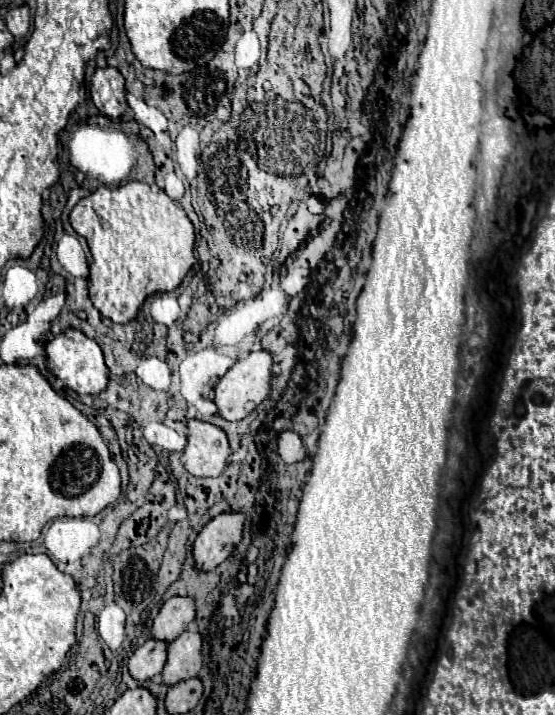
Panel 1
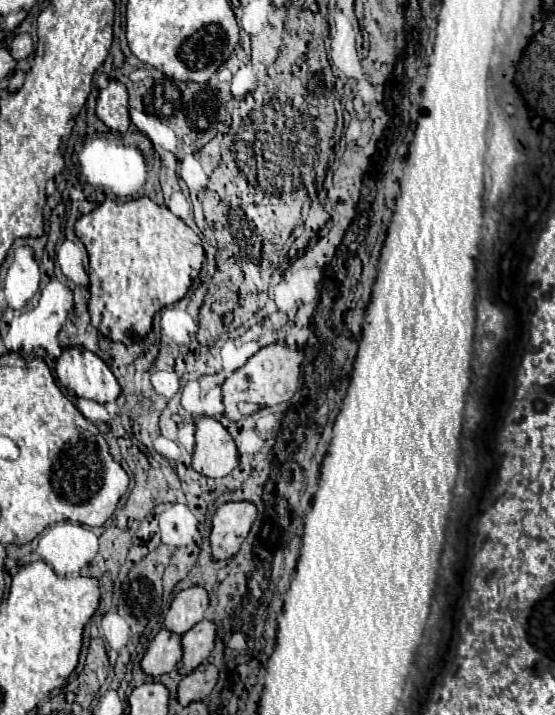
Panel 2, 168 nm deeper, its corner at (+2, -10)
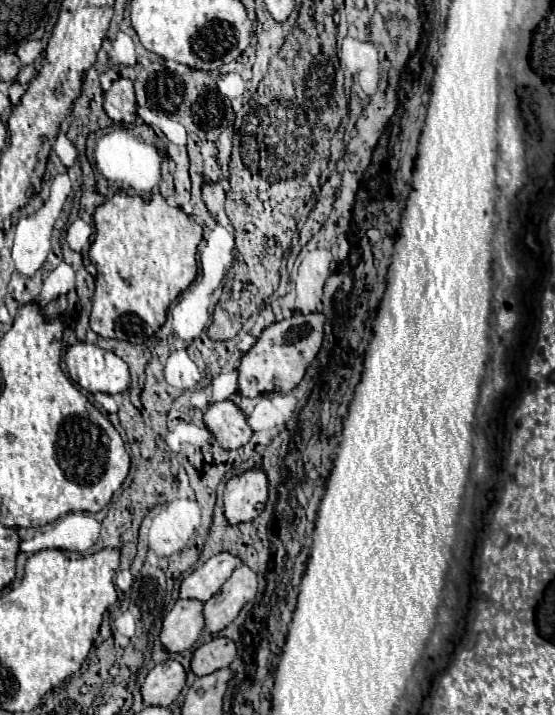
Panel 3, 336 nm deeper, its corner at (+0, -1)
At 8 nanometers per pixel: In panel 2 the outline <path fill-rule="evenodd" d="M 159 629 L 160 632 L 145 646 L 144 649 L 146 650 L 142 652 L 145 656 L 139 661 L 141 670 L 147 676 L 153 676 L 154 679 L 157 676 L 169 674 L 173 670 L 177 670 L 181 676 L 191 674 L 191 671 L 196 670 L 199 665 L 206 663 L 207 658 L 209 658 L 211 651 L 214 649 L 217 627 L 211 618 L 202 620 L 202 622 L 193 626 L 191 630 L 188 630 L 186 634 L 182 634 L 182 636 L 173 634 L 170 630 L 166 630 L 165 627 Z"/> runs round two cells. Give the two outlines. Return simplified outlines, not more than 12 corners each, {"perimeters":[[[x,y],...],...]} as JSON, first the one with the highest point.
{"perimeters":[[[208,618],[182,634],[176,667],[187,676],[214,649],[216,624]],[[165,627],[145,646],[141,670],[154,679],[176,670],[181,636]]]}

